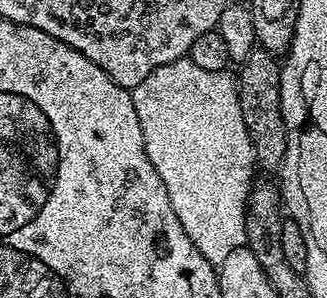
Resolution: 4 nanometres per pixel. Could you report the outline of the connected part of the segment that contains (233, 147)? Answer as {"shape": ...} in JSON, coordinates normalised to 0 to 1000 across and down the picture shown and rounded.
{"shape":[[[575,188],[544,195],[526,215],[453,242],[453,255],[398,305],[398,332],[428,403],[453,537],[465,564],[477,564],[489,604],[502,604],[514,671],[526,671],[526,698],[550,752],[563,752],[563,779],[575,779],[587,819],[612,832],[624,872],[673,886],[706,846],[722,846],[722,832],[752,822],[752,674],[783,597],[777,500],[746,389],[734,389],[719,252],[691,235],[633,242],[587,215]]]}

